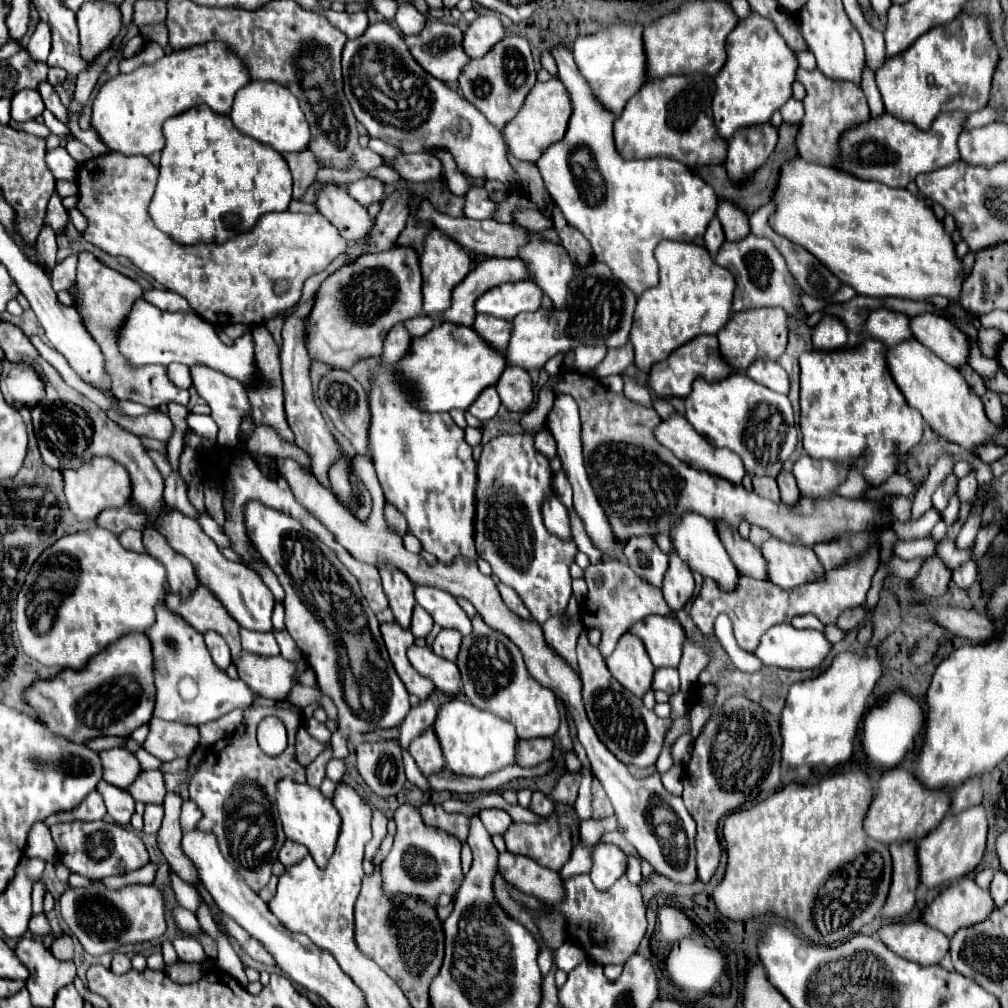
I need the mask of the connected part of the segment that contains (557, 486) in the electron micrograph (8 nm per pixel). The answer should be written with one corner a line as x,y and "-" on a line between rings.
558,471
554,475
554,495
568,507
568,511
572,509
572,487
570,487
570,481
566,479
566,473
564,471

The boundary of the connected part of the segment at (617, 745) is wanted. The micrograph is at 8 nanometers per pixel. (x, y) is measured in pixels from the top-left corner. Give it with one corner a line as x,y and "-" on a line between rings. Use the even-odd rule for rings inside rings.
586,629
578,637
576,653
578,653
578,667
582,677
582,697
584,697
586,715
600,741
626,765
628,763
636,767
654,765
664,747
666,733
672,727
672,719
660,719
654,711
644,707
642,699
630,695
630,691
626,691
626,687
622,687
610,675
610,669
606,667
606,659
602,659
598,647
590,645

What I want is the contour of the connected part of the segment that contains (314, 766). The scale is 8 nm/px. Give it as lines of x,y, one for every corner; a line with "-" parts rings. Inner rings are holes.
326,743
326,749
306,768
307,783
312,787
320,788
325,778
325,768
332,759
332,745

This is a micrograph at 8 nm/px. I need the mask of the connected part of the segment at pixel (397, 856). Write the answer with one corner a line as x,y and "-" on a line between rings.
400,805
394,811
394,821
398,825
392,851
380,865
382,875
382,891
386,899
398,897
398,893
406,893
408,897
416,897
418,901
436,907
438,897
442,893
456,895
464,873
460,867
460,839
454,835
446,835
438,831
438,827
430,827
422,823
418,809
414,805

